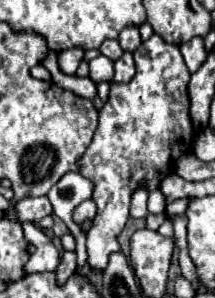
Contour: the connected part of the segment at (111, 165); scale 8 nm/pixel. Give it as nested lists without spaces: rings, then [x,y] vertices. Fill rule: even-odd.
[[[153,34],[133,56],[137,66],[135,78],[127,84],[111,84],[109,100],[99,112],[99,126],[93,142],[79,160],[81,174],[95,184],[93,200],[97,204],[97,214],[87,234],[87,262],[95,272],[103,272],[111,252],[121,250],[117,238],[129,218],[131,194],[141,184],[155,190],[161,180],[173,172],[177,158],[191,152],[195,138],[187,94],[191,74],[179,46],[167,44]]]

